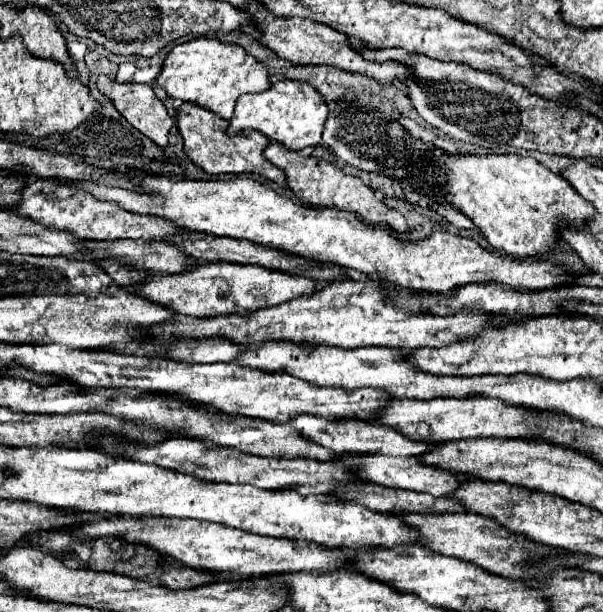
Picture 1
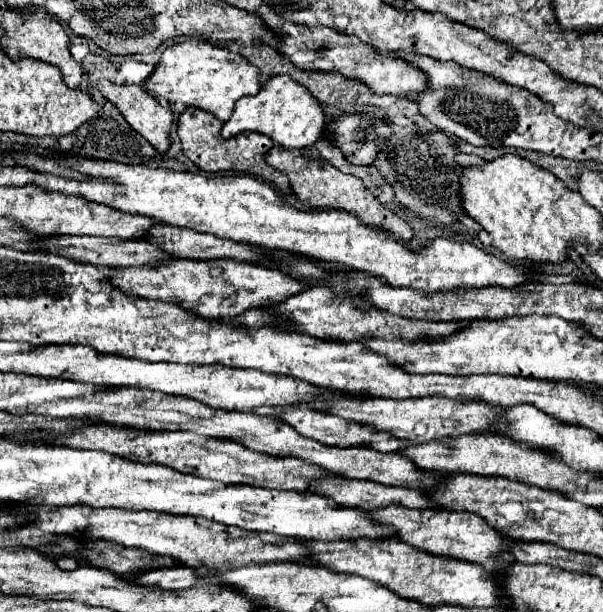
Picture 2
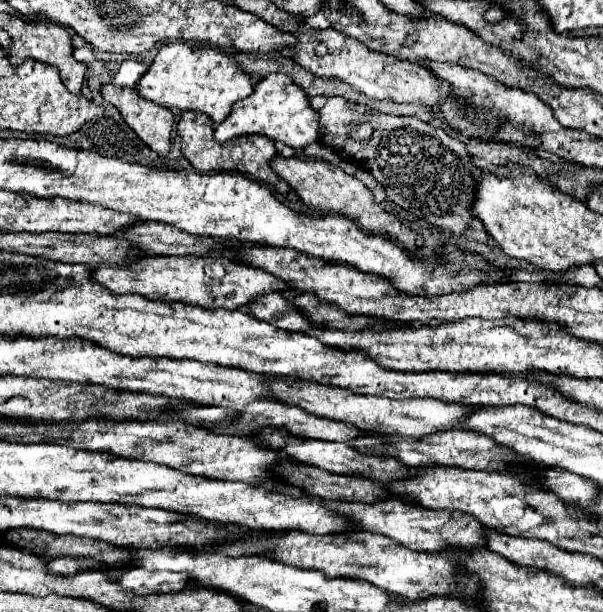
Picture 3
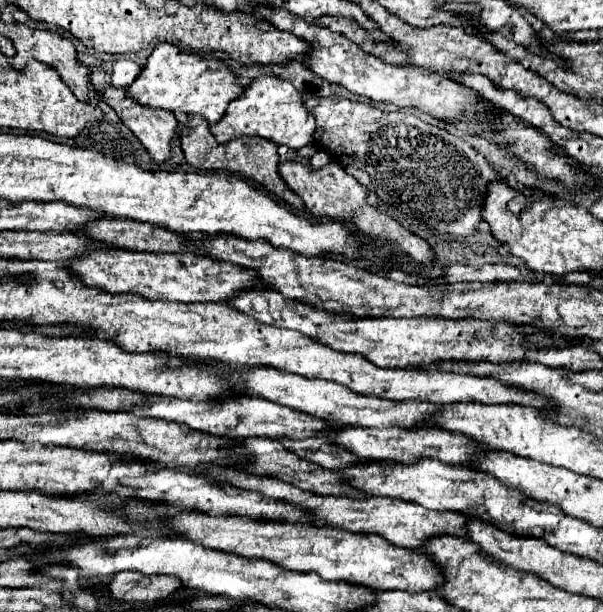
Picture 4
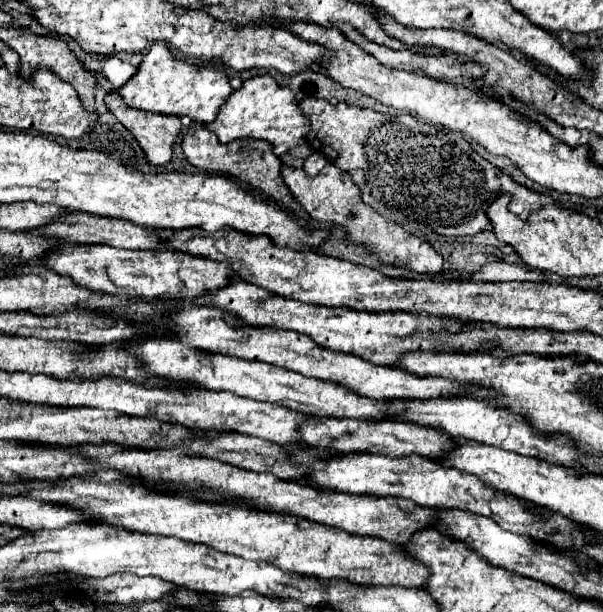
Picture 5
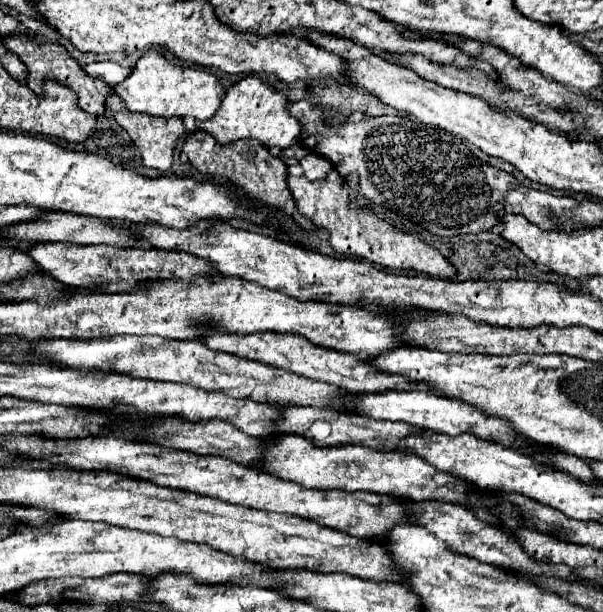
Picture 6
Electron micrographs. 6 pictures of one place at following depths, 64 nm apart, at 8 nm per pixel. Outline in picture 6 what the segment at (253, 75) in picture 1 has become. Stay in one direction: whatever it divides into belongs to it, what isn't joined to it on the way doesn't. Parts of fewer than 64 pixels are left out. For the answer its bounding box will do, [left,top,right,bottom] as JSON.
[114,50,226,120]

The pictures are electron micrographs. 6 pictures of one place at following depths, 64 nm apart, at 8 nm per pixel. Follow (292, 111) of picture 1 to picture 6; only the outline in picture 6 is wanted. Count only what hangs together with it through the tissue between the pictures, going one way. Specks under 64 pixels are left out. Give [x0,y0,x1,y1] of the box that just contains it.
[196,76,302,148]

